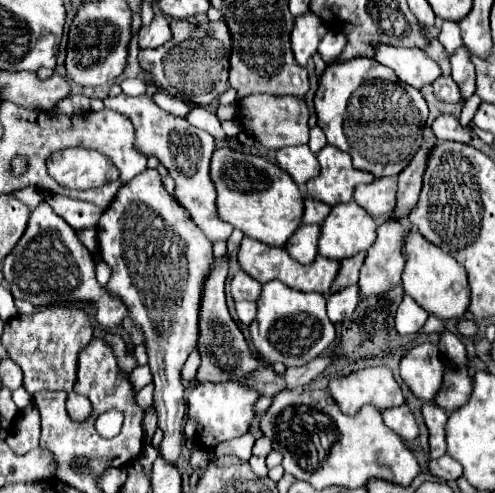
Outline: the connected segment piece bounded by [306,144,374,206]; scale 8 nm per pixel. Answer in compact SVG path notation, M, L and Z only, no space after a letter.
M324 146L322 152L318 154L318 162L320 162L320 174L312 180L308 180L306 184L306 194L314 200L320 200L328 206L334 206L338 202L350 202L352 200L352 192L358 184L368 184L374 180L374 176L370 172L364 170L356 170L352 166L352 160L346 152L340 152L336 146Z

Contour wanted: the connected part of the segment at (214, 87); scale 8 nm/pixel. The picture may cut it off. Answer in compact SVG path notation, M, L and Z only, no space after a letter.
M172 20L172 40L156 50L140 50L140 68L154 76L156 84L170 96L192 102L198 106L212 104L220 94L228 90L228 72L232 56L232 36L224 20L210 22L200 20L192 24L188 20Z

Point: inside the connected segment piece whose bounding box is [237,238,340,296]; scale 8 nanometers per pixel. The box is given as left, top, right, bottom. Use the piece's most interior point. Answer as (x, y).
(264, 263)

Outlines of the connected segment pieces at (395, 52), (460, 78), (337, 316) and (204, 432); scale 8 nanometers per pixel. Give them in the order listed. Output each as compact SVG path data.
M372 44L376 54L374 60L392 68L400 80L414 88L432 84L440 76L436 62L428 60L422 50L416 48L396 48L392 44Z
M460 46L452 56L452 78L460 86L462 98L470 98L476 90L476 76L474 76L474 64L470 60L470 52L466 46Z
M348 286L340 292L332 292L326 296L326 312L328 318L336 322L344 322L352 316L354 308L358 304L358 286Z
M220 382L220 384L198 384L190 392L190 420L196 420L196 442L206 450L216 450L218 444L242 436L254 418L254 402L258 394L242 382Z

